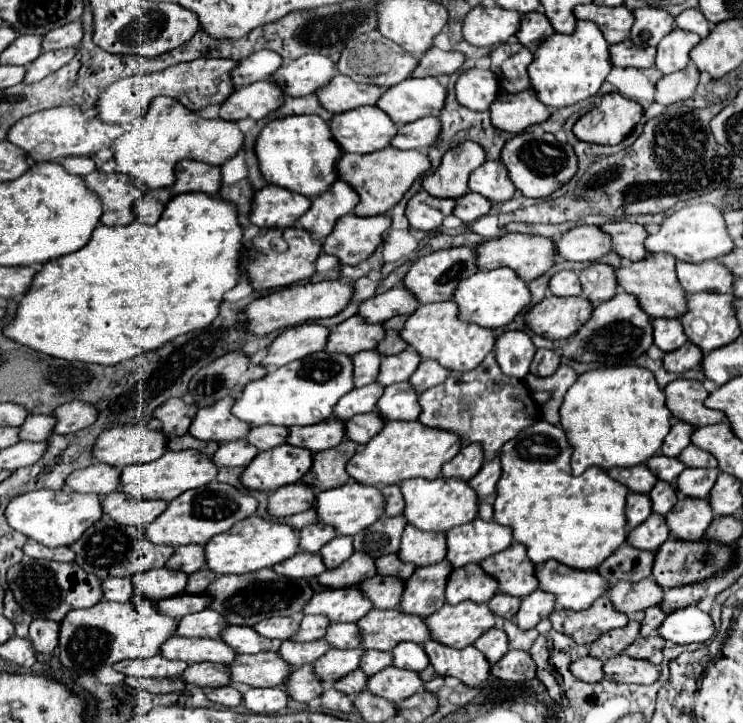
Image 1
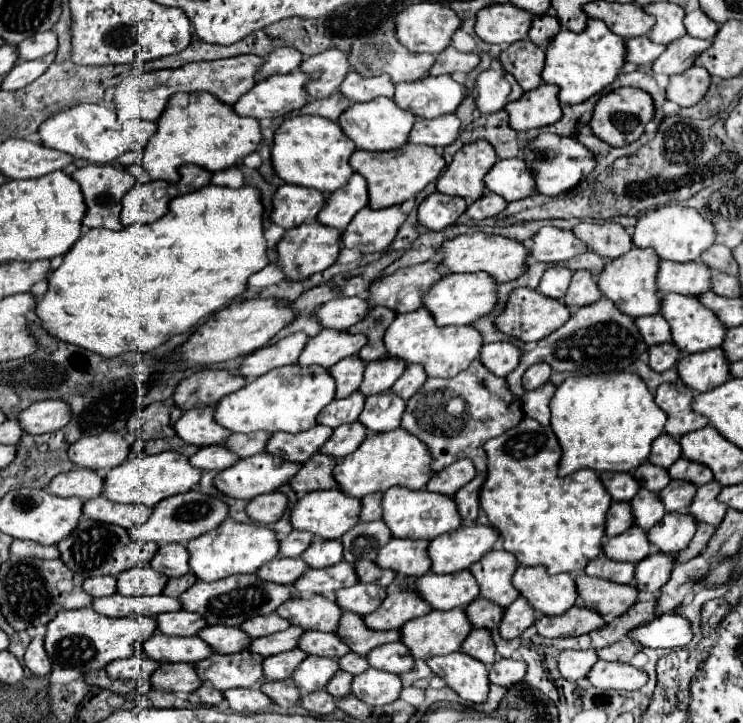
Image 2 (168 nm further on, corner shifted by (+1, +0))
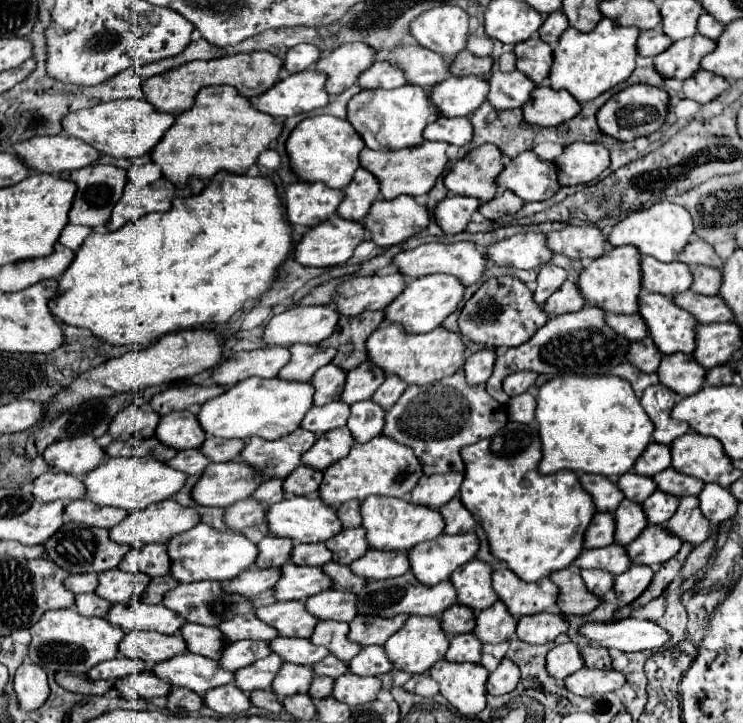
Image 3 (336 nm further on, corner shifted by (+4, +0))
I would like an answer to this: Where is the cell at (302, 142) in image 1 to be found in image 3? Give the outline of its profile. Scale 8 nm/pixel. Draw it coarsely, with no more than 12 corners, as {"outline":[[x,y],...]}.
{"outline":[[303,119],[287,139],[293,173],[343,189],[363,139],[347,119]]}

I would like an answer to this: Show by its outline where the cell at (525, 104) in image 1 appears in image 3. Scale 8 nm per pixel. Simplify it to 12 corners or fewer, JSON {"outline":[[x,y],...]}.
{"outline":[[537,87],[523,107],[529,123],[555,127],[581,111],[567,91]]}

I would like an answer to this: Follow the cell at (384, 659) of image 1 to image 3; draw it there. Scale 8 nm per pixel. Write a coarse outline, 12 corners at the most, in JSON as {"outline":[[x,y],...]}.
{"outline":[[333,655],[313,665],[313,675],[337,679],[347,665]]}

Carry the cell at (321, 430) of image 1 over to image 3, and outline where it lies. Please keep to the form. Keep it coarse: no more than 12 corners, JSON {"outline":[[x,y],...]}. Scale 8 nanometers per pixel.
{"outline":[[315,435],[251,437],[239,457],[265,481],[285,479]]}

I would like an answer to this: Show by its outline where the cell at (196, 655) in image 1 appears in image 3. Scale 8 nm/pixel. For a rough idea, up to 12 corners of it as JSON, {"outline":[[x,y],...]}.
{"outline":[[129,631],[119,655],[147,667],[185,651],[181,635]]}

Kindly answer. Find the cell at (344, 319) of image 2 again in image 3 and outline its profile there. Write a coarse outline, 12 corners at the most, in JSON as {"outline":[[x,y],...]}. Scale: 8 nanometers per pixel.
{"outline":[[331,305],[293,307],[263,331],[269,347],[317,345],[339,321]]}

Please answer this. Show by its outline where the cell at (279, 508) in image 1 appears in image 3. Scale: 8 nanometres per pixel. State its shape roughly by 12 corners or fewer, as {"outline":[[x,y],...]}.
{"outline":[[255,499],[225,509],[231,531],[265,523],[265,509]]}

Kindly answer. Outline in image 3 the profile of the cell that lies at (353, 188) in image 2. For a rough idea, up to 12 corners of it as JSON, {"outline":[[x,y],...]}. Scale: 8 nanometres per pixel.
{"outline":[[359,167],[339,215],[361,221],[381,199],[379,181]]}

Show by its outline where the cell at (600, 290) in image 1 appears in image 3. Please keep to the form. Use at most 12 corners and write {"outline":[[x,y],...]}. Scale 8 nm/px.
{"outline":[[565,281],[543,305],[549,317],[585,307],[573,281]]}

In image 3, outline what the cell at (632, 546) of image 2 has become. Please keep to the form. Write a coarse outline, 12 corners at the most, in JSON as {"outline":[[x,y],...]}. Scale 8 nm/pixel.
{"outline":[[617,543],[585,549],[577,569],[605,569],[621,575],[631,567],[625,547]]}

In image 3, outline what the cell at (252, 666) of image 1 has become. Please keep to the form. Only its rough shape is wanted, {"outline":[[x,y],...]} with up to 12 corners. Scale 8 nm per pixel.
{"outline":[[191,653],[151,671],[199,695],[233,681],[217,661]]}

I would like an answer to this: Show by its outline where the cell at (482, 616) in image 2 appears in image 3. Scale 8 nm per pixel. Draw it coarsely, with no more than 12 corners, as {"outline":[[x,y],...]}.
{"outline":[[451,605],[441,613],[441,629],[449,637],[471,633],[473,611]]}

